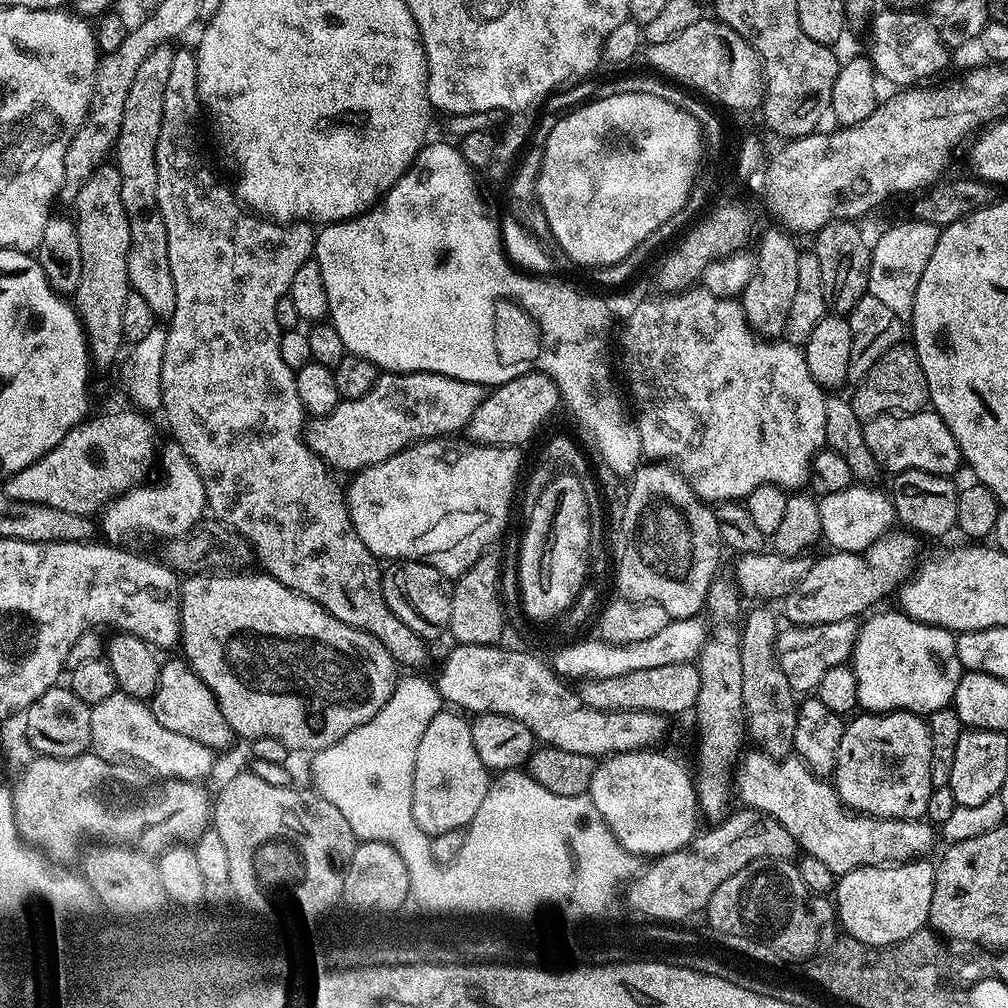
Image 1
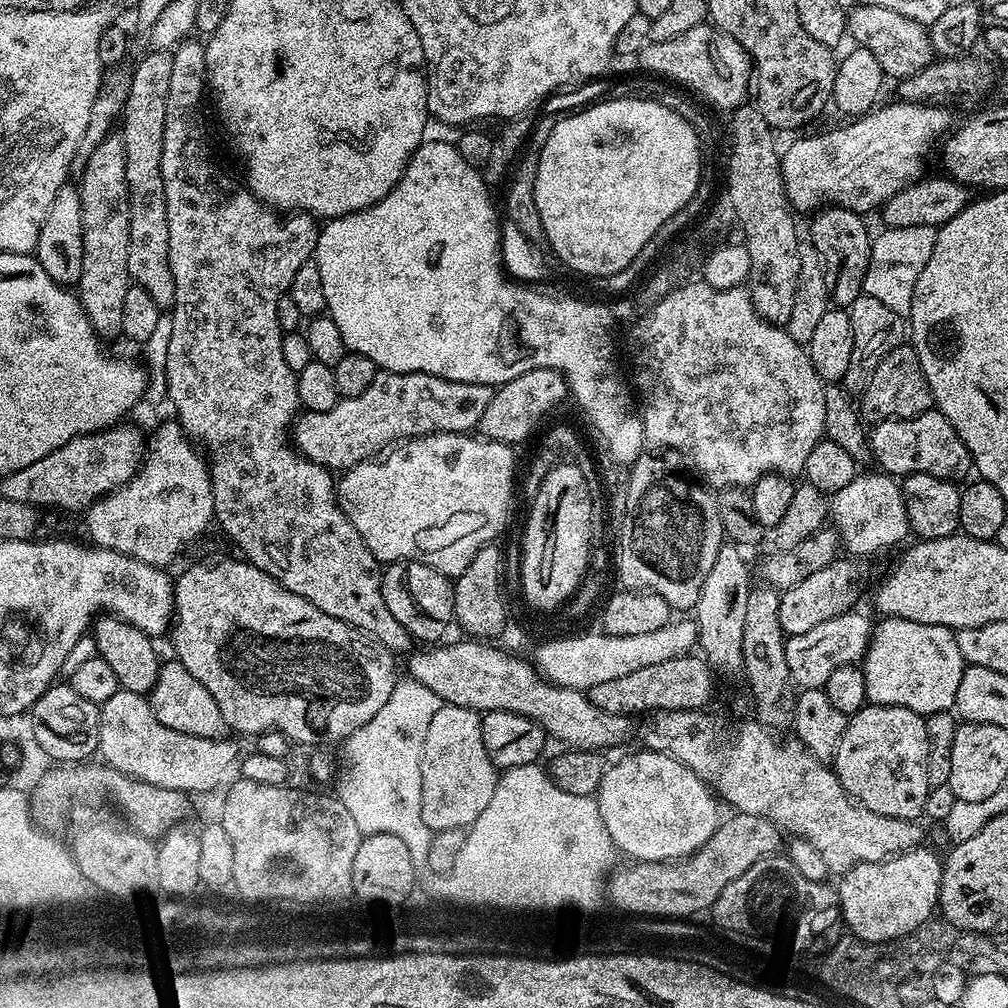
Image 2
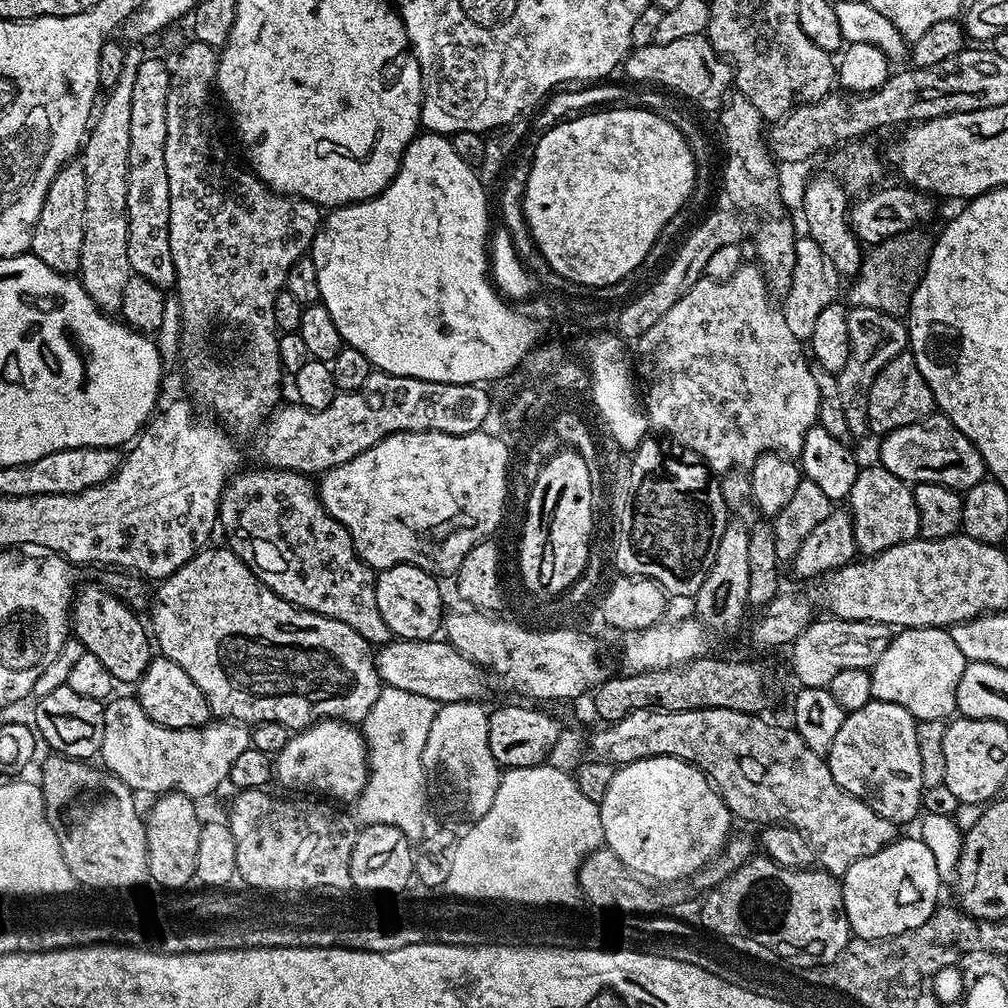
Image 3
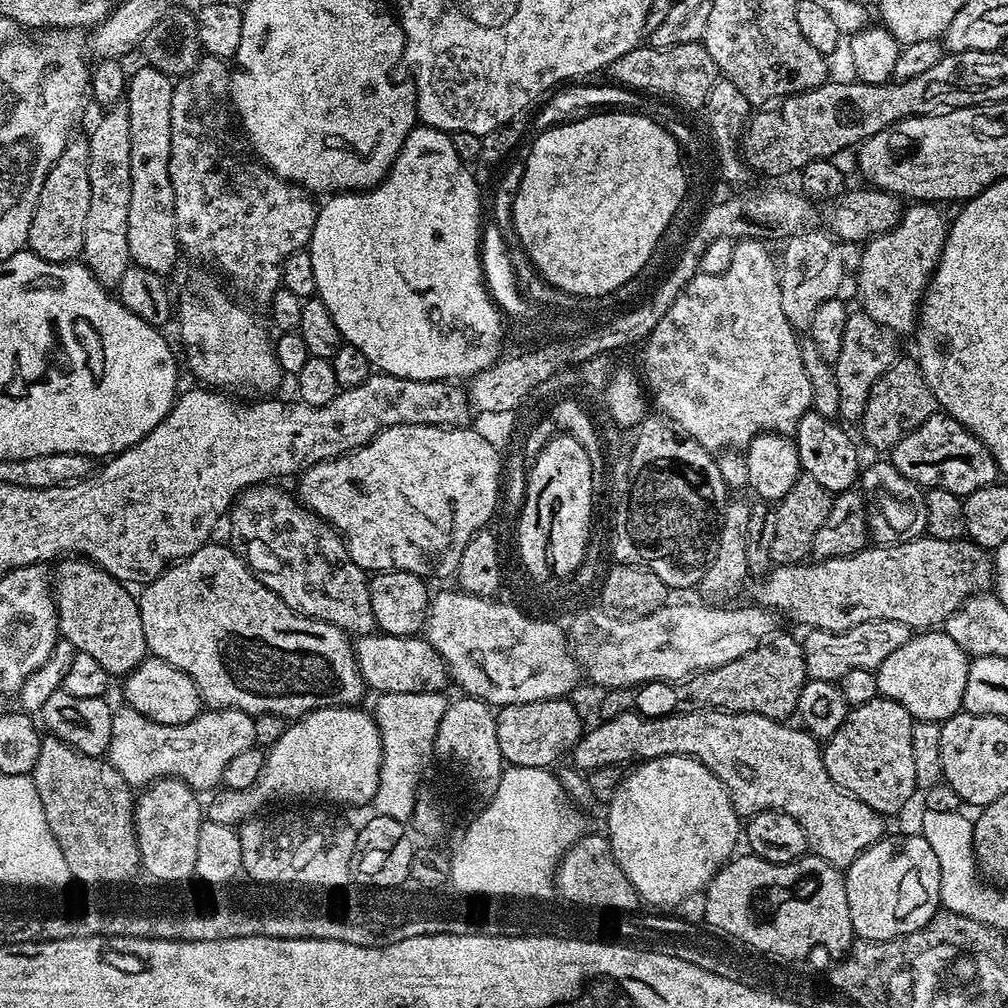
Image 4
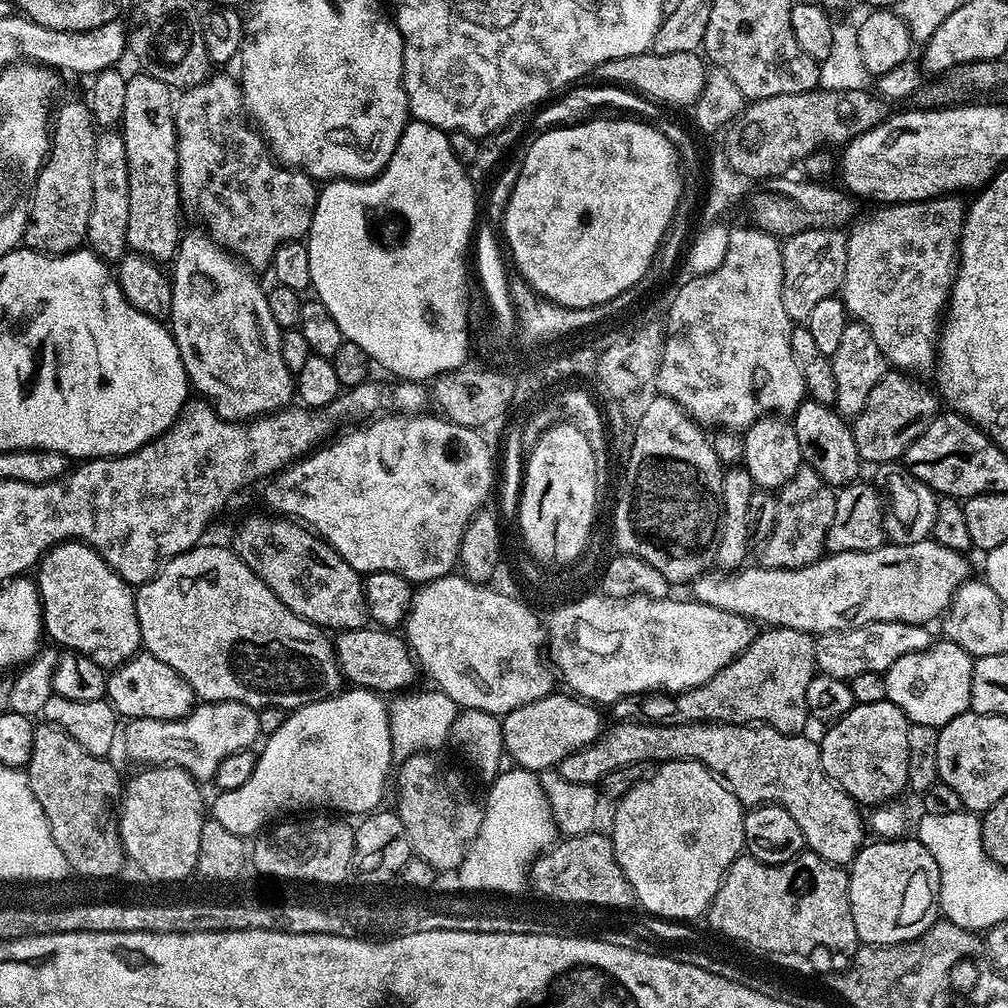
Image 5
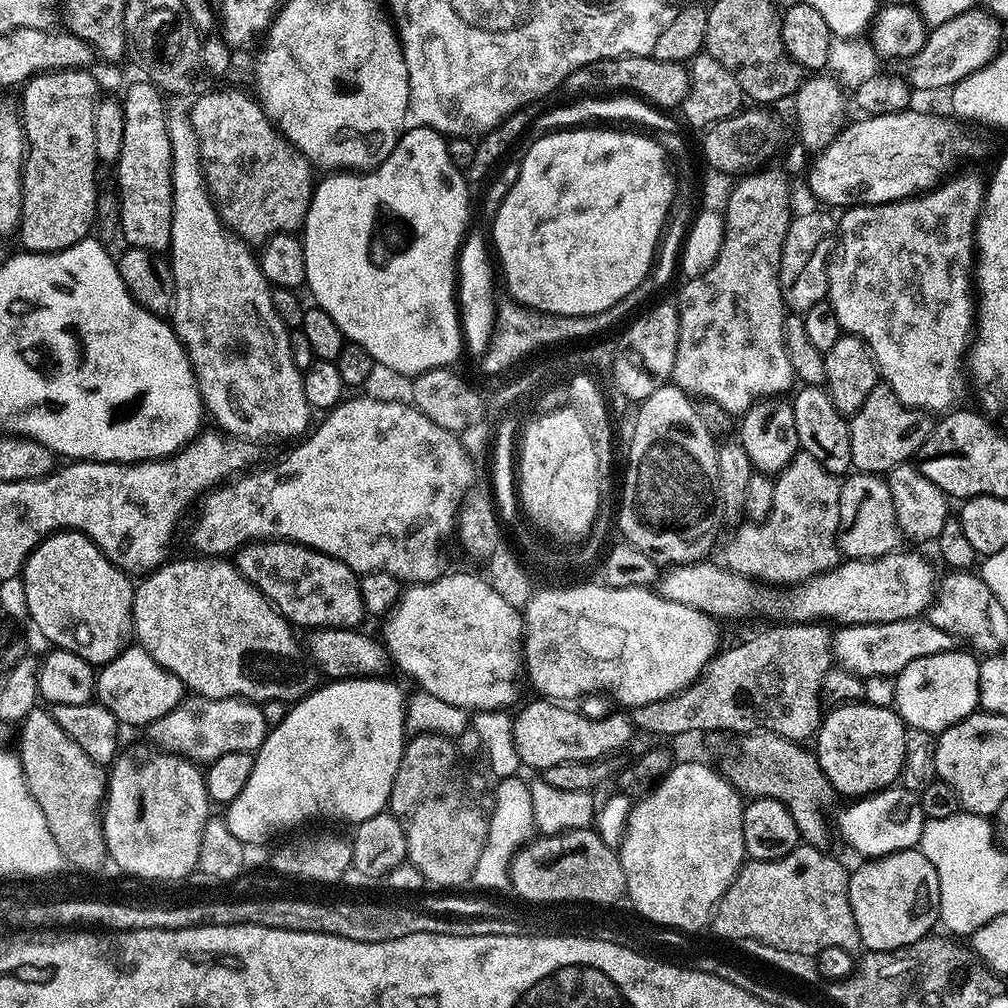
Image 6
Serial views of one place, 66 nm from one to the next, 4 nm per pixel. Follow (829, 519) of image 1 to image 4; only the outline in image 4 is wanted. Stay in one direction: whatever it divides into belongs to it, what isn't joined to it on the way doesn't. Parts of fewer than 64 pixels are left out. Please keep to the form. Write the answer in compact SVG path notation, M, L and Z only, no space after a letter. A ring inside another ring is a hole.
M887 459L863 469L862 491L868 506L868 534L877 545L905 544L927 533L925 489L898 474L898 470Z

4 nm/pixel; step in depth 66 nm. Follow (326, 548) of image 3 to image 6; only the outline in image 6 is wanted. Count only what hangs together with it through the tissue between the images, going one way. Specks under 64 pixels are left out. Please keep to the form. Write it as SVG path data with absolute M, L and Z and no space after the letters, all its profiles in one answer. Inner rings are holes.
M261 540L245 544L235 553L234 563L253 586L288 619L289 624L297 629L319 630L321 628L355 628L359 629L366 620L360 581L357 573L337 560L335 556L327 556L305 544L294 544L291 540Z

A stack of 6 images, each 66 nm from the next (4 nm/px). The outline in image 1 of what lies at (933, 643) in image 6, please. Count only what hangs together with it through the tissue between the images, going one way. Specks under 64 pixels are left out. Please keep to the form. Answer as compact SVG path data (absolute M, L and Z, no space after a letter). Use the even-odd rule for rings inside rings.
M851 619L829 624L792 626L787 630L789 632L785 636L783 633L776 637L780 668L786 674L786 682L790 682L793 692L812 694L822 682L822 674L826 674L826 670L845 663L851 657L852 647L856 645L858 624L855 619Z

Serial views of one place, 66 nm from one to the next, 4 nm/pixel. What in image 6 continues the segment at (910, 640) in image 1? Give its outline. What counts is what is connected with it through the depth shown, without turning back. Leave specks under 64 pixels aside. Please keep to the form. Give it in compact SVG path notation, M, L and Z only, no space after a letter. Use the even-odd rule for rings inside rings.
M953 650L942 654L930 654L926 658L914 658L910 666L897 672L895 711L899 712L908 728L926 730L933 734L946 731L962 722L980 708L978 674L980 660L971 651Z

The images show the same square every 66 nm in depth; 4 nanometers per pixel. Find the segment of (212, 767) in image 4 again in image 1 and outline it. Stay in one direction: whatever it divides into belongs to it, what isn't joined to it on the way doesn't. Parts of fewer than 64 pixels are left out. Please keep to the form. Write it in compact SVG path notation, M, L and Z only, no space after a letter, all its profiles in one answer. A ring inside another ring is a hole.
M117 690L110 698L91 705L90 738L92 748L99 755L109 758L131 758L138 764L153 770L164 778L201 781L212 772L213 749L186 738L186 734L174 734L166 730L158 718L154 718L151 707L143 700Z

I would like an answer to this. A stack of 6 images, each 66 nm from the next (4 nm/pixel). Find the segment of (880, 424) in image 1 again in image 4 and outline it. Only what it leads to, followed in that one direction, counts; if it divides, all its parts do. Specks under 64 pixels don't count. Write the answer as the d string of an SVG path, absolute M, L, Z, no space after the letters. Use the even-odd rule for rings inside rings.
M937 414L926 418L922 426L904 436L890 450L890 462L910 482L921 488L941 488L950 490L958 497L969 496L974 490L997 483L998 469L996 460L986 450L986 446L962 422L947 414Z

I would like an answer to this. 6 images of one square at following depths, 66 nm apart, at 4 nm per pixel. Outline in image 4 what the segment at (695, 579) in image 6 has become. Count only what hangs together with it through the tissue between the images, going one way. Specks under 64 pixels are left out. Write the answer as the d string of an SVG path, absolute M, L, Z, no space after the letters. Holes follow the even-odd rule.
M927 534L918 540L911 540L905 544L886 544L883 546L869 546L863 548L858 554L853 556L843 556L842 558L834 558L833 560L821 560L819 562L808 562L798 564L781 564L773 567L765 576L759 577L755 581L756 589L753 590L752 596L757 605L762 608L770 608L773 612L781 617L789 616L796 624L805 624L805 629L819 630L821 632L845 632L854 626L858 626L862 622L870 622L871 620L893 620L894 622L902 622L908 628L913 630L932 630L937 626L943 625L950 614L954 614L954 610L958 610L961 606L973 596L987 593L994 584L994 564L990 559L989 553L985 549L980 548L977 544L972 543L967 538L959 540L939 540Z

